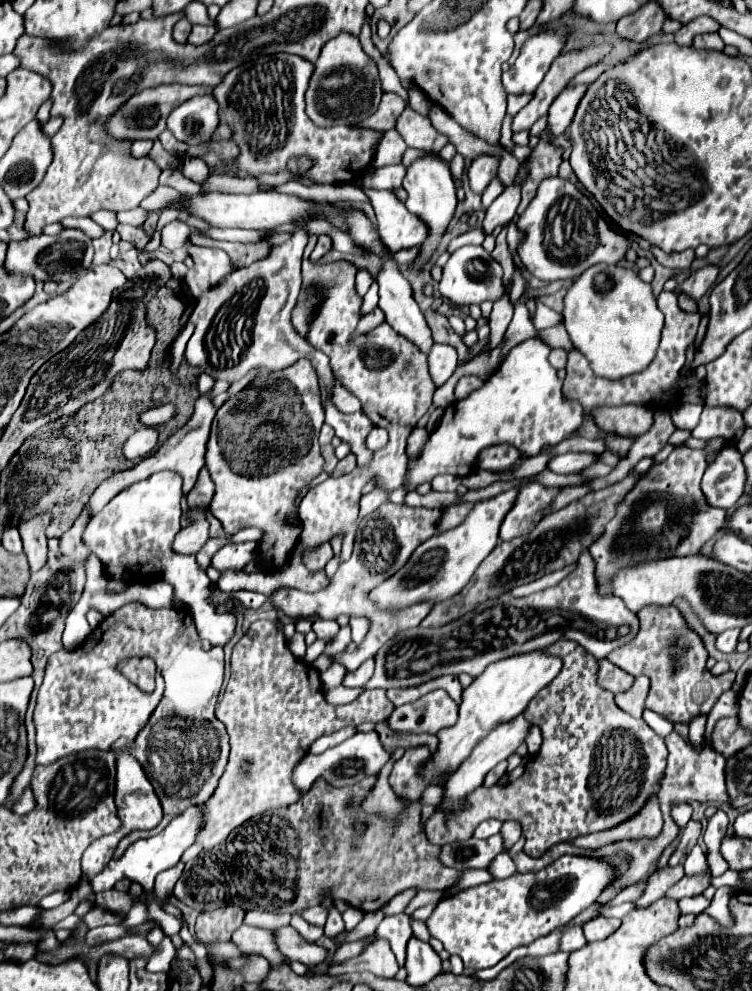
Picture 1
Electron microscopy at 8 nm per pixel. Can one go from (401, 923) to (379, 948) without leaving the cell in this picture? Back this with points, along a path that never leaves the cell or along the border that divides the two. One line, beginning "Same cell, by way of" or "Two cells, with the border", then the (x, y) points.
Two cells, with the border (375, 937), (380, 936), (381, 938), (387, 939), (390, 942), (391, 949), (394, 955), (396, 956), (396, 959), (401, 968)

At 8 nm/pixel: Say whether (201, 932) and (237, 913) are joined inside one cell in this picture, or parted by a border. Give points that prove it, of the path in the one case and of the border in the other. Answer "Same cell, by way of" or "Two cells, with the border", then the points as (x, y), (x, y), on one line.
Same cell, by way of (220, 926)

